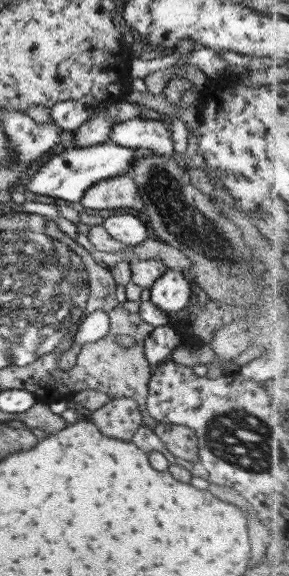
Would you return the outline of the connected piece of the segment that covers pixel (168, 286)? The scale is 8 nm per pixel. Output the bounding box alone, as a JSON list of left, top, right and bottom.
[150,269,194,318]

